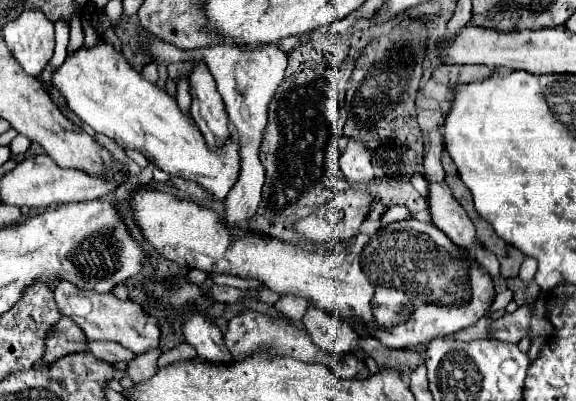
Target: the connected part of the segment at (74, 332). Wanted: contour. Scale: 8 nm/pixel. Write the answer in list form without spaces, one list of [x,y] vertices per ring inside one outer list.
[[[62,316],[56,326],[46,336],[46,348],[42,356],[42,366],[50,366],[52,362],[60,360],[62,356],[84,352],[86,350],[86,336],[84,332],[66,316]]]

